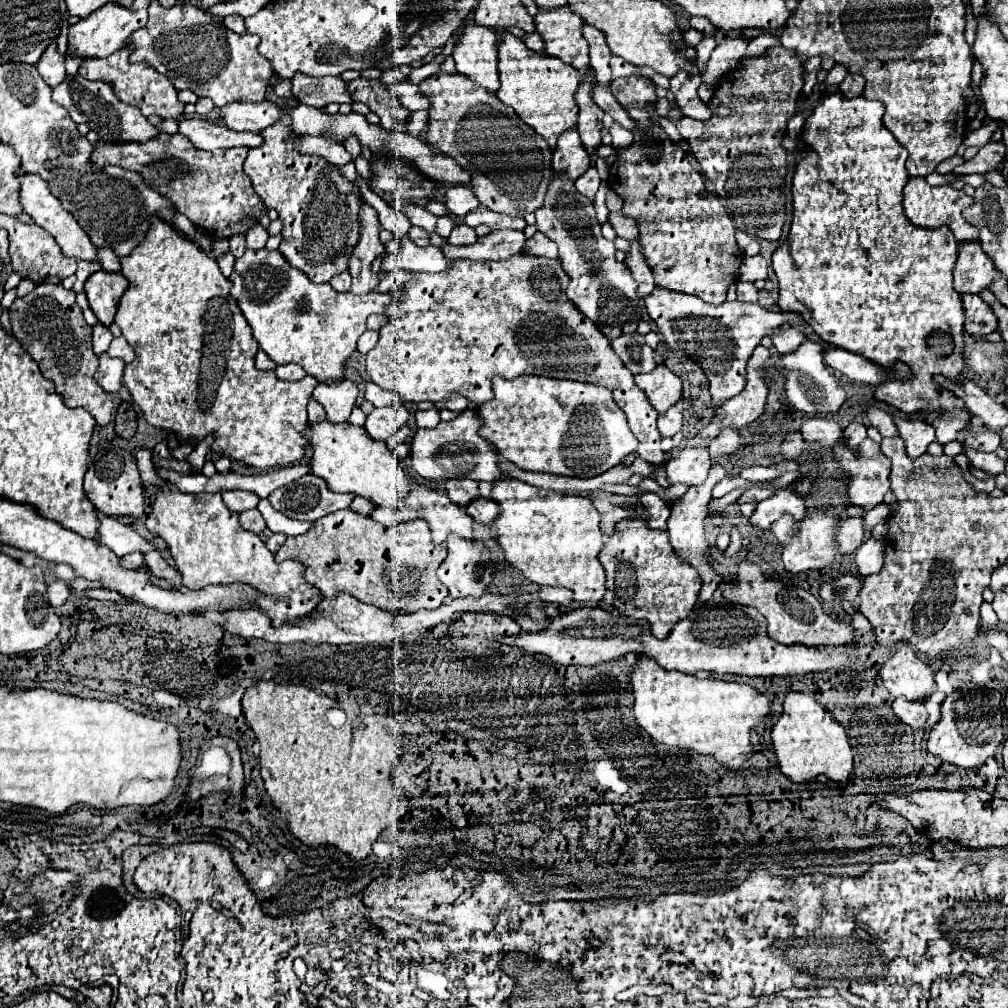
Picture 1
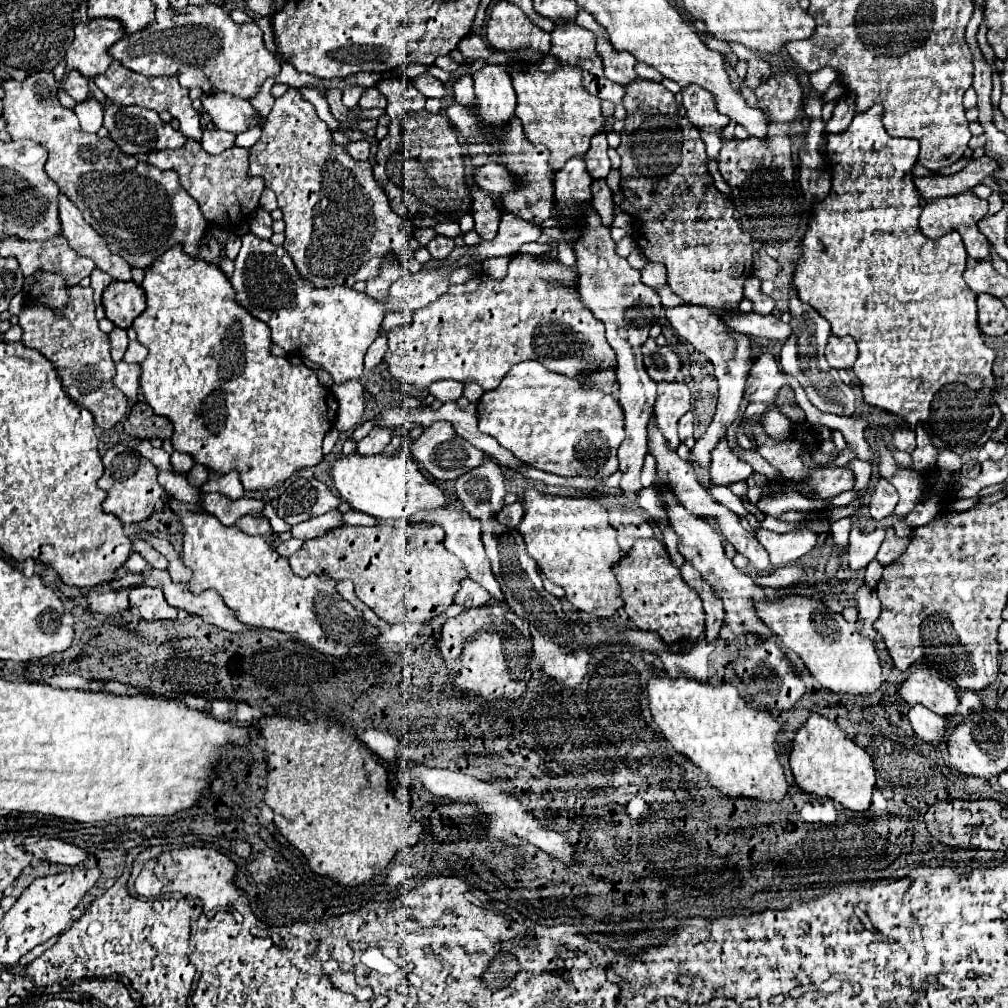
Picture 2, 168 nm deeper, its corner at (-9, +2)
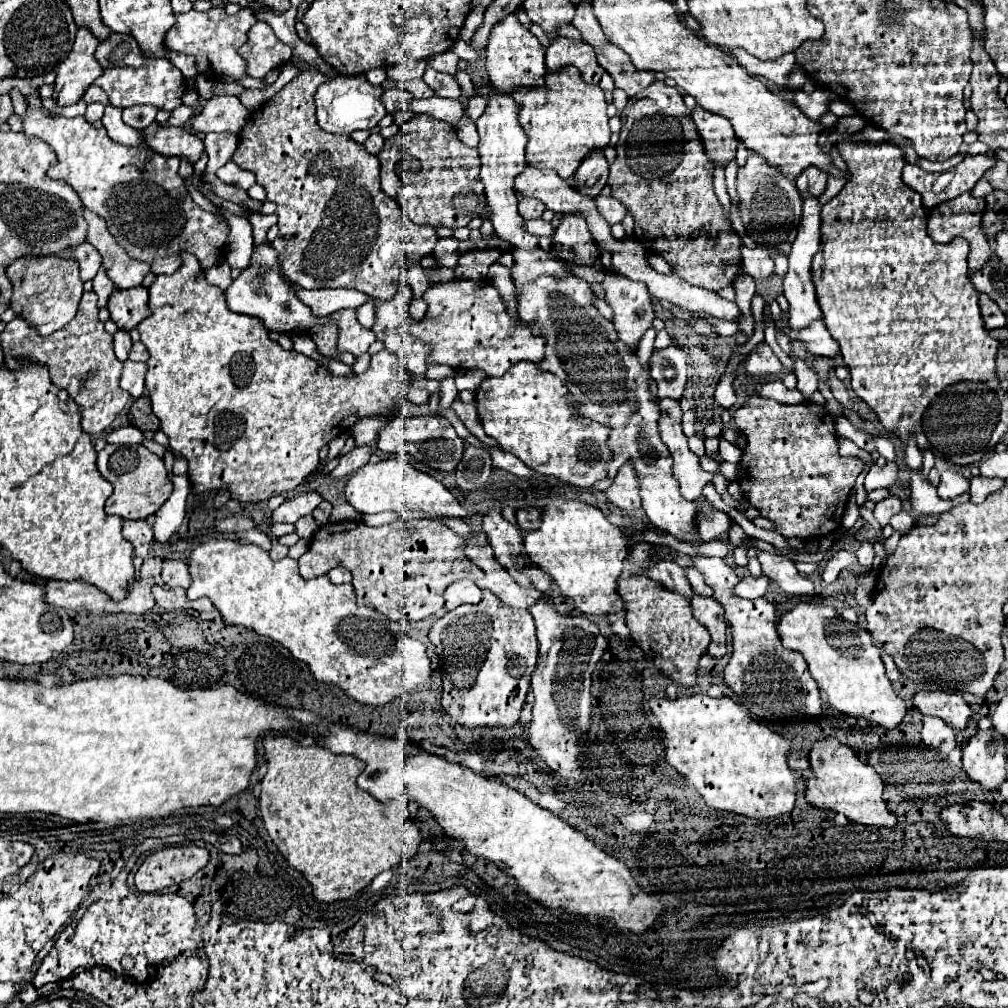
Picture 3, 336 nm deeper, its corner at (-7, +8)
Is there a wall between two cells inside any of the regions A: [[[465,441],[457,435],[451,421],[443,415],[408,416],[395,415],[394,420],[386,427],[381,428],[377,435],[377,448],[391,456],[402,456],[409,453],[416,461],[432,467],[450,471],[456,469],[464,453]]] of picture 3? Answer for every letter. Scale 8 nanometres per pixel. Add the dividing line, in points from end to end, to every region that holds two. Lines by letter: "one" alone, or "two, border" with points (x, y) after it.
A: one

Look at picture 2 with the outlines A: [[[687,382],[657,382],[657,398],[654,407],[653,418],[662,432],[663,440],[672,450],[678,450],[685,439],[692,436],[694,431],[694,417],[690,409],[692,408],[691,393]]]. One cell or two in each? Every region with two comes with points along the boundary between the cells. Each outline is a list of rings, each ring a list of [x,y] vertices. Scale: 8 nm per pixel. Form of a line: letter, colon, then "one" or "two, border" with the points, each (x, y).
A: two, border (689, 412), (687, 411), (677, 422), (677, 433), (682, 442)

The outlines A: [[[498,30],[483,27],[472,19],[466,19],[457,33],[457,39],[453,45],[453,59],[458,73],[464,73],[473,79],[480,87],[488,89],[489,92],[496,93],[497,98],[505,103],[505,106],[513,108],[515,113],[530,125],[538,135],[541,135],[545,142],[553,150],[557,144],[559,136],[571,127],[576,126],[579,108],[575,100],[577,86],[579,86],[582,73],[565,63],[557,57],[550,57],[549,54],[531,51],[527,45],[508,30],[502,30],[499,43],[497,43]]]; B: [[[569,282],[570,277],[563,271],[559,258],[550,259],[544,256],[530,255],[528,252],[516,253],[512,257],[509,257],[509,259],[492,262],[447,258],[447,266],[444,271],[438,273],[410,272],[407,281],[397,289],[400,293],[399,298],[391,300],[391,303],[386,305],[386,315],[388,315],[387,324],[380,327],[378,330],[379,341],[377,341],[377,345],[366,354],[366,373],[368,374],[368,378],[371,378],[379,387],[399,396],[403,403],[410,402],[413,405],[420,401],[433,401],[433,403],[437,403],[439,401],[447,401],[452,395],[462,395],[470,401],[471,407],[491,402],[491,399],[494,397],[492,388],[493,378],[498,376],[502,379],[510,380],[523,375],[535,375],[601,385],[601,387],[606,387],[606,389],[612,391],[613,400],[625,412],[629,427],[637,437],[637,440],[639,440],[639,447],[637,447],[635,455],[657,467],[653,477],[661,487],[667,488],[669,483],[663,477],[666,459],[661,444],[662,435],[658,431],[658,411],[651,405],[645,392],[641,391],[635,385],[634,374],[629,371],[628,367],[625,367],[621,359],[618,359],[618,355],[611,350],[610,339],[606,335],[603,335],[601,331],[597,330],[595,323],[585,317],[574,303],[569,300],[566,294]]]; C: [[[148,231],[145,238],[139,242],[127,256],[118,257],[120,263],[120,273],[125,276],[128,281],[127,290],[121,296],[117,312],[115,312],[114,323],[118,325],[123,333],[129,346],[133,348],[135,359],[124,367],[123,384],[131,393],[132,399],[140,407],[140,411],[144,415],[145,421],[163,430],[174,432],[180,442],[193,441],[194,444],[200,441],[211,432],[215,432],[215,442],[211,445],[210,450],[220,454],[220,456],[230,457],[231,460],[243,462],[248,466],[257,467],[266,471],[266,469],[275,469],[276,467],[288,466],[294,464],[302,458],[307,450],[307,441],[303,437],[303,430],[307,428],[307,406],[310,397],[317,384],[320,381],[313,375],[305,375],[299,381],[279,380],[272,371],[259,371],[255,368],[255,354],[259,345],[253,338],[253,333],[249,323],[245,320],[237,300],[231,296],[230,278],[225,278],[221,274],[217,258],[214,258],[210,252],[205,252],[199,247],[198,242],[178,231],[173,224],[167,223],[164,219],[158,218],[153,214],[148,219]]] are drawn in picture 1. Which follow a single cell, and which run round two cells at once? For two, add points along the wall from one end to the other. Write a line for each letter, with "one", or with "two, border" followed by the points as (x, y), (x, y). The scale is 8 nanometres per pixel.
A: two, border (498, 43), (497, 73), (499, 85), (496, 92)
B: one
C: one

